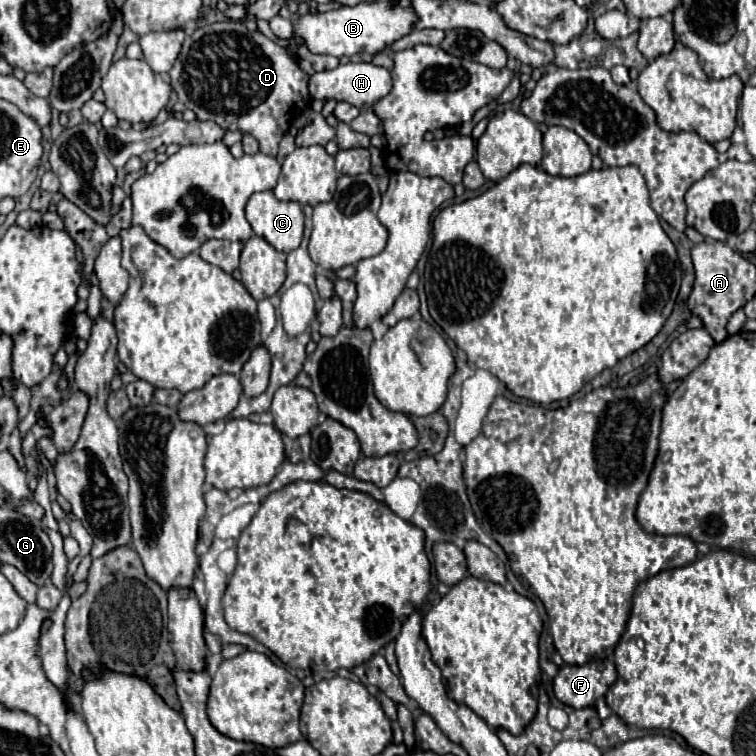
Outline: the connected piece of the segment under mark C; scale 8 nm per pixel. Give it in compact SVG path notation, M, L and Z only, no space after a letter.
M273 191L253 193L247 201L247 221L253 233L265 237L277 251L289 253L303 239L303 211L295 201L279 201Z

